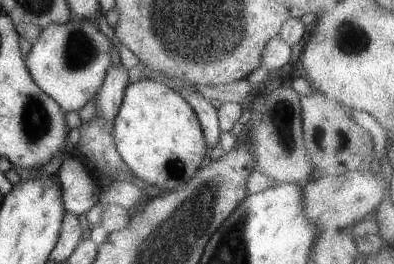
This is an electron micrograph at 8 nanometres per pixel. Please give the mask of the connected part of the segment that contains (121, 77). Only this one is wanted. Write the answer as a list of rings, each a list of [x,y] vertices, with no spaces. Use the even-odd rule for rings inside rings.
[[[121,61],[118,64],[109,65],[103,84],[96,95],[97,113],[103,115],[109,124],[119,112],[125,89],[129,85],[129,69],[125,68]]]

